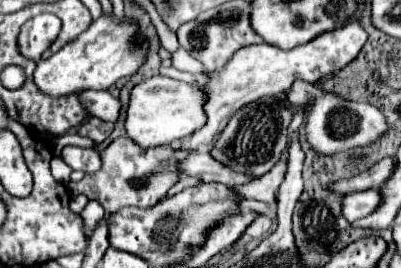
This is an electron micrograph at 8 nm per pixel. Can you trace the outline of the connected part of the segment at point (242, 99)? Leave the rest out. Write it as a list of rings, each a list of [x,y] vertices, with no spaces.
[[[358,22],[346,24],[342,30],[332,30],[330,34],[322,34],[322,38],[314,38],[314,42],[308,42],[306,46],[298,46],[294,50],[280,50],[266,42],[246,46],[246,50],[238,50],[234,58],[226,64],[224,70],[212,72],[208,76],[206,92],[210,94],[206,102],[206,114],[208,122],[202,130],[196,130],[188,142],[180,146],[180,150],[186,152],[198,152],[210,146],[214,136],[218,134],[218,126],[222,118],[228,118],[234,110],[242,108],[248,102],[254,102],[262,96],[276,96],[286,92],[286,86],[294,80],[306,80],[306,82],[318,82],[324,76],[340,72],[346,64],[350,64],[362,46],[368,40],[368,32],[362,30]]]

